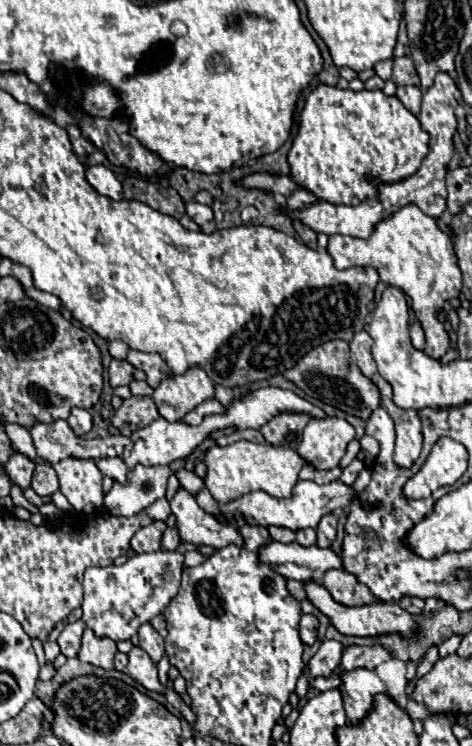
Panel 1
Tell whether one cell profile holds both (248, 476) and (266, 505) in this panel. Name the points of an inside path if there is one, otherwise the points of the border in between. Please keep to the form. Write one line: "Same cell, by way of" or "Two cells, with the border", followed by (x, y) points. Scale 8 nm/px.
Two cells, with the border (218, 503), (221, 505), (230, 503), (253, 491), (265, 491), (271, 497), (276, 498), (291, 497), (293, 487), (298, 482)

